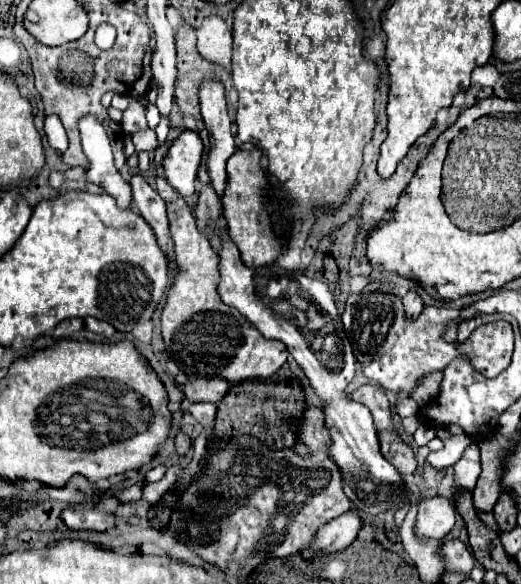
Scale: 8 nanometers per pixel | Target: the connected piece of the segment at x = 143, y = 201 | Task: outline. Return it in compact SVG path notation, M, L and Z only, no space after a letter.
M140 174L132 176L130 184L132 184L132 196L134 196L134 206L136 206L138 214L150 224L158 246L162 248L166 258L170 258L170 246L168 246L170 232L168 232L166 204L160 200L158 192L154 192L154 188L148 186L146 178L142 178Z

